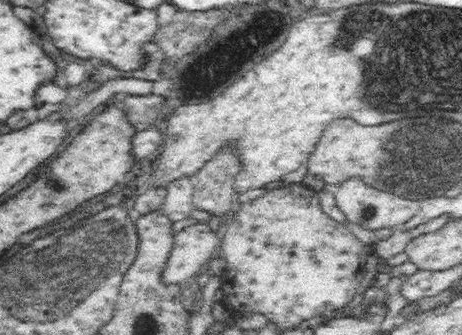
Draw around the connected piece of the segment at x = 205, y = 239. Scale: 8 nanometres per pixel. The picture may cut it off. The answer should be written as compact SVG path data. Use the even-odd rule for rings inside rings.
M196 224L184 228L176 233L176 241L174 241L174 249L172 255L168 259L168 265L164 269L164 280L166 282L174 282L179 284L198 275L205 270L206 263L212 259L220 244L221 232L212 229L209 224Z

